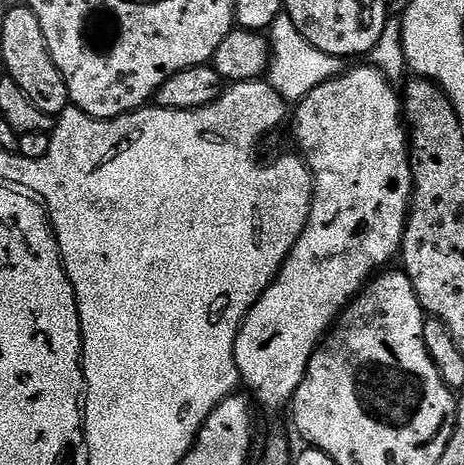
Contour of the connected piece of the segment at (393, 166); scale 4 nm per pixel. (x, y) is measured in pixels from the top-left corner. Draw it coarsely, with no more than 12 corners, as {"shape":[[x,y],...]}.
{"shape":[[374,65],[299,100],[309,221],[239,327],[242,386],[290,404],[400,254],[400,92]]}

